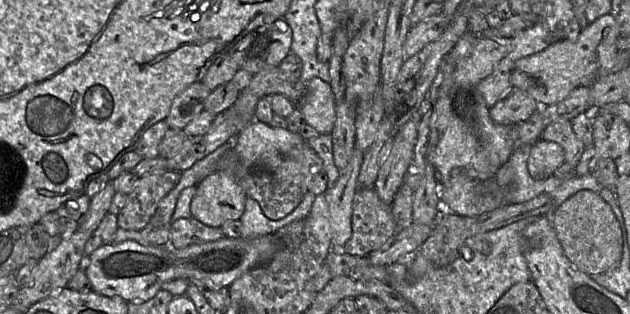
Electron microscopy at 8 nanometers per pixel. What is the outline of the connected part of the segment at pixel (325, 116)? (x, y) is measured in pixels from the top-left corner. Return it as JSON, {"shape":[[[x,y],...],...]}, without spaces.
{"shape":[[[320,78],[311,79],[301,104],[305,123],[319,134],[331,135],[336,120],[336,102],[329,83]]]}

